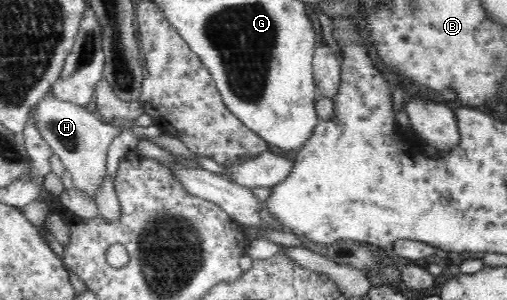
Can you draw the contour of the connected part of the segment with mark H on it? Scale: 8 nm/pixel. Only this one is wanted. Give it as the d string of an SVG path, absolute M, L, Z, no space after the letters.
M45 95L36 105L36 118L34 123L41 132L45 142L51 146L64 164L66 170L72 176L72 188L77 188L79 192L84 192L95 201L97 188L103 184L107 175L107 151L114 138L117 138L123 130L131 130L139 139L153 138L162 134L161 129L154 126L129 126L129 128L117 128L109 123L105 123L95 113L89 112L83 106L71 104L58 97Z

